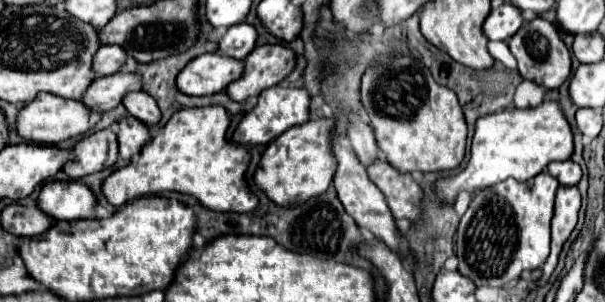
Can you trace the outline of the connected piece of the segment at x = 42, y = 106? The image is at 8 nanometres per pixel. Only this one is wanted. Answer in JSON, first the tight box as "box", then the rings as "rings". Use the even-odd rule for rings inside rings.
{"box":[16,92,90,144],"rings":[[[48,92],[38,94],[30,104],[20,108],[16,116],[16,134],[34,144],[56,144],[66,138],[80,136],[90,130],[90,110],[80,100],[66,100]]]}

